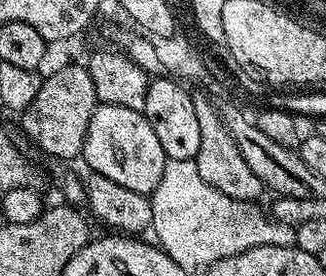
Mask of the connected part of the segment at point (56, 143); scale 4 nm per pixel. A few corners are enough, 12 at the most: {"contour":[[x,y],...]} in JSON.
{"contour":[[88,66],[42,78],[20,112],[26,137],[76,160],[98,106]]}

